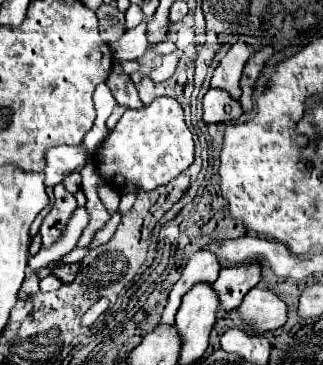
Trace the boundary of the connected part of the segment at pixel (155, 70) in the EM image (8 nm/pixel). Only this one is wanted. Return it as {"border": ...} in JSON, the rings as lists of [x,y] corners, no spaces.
{"border":[[[176,49],[176,51],[170,53],[170,55],[162,55],[160,65],[158,65],[158,67],[152,67],[150,73],[148,73],[148,77],[150,77],[152,81],[166,81],[168,77],[174,75],[174,69],[176,69],[176,63],[178,63],[180,57],[182,57],[182,51],[180,51],[180,49]]]}

